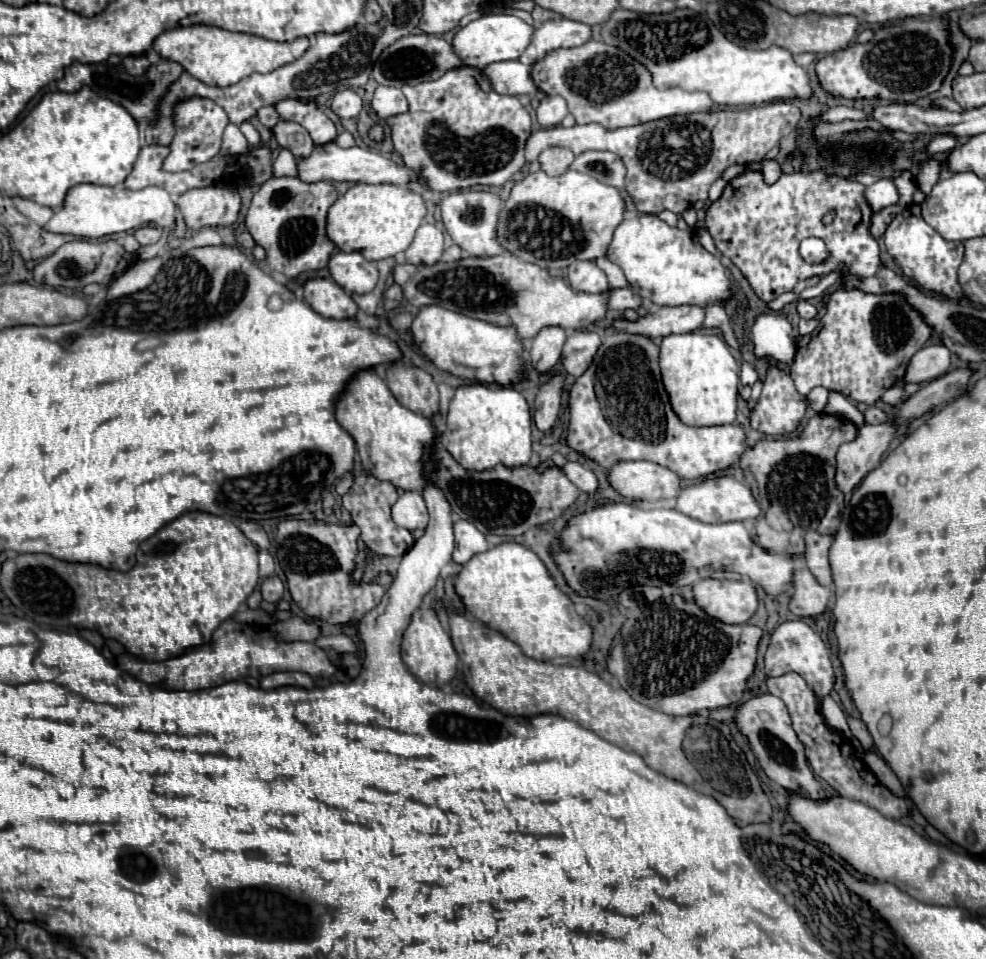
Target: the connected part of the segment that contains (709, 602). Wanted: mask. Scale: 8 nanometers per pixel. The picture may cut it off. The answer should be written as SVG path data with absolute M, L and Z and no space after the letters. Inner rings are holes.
M706 578L692 586L694 602L714 620L744 624L756 612L758 598L752 584L742 580Z

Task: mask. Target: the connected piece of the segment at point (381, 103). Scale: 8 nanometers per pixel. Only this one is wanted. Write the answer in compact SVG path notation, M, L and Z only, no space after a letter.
M378 86L372 98L372 108L380 118L390 118L396 114L406 112L408 104L406 98L402 96L400 88L392 88L392 86Z

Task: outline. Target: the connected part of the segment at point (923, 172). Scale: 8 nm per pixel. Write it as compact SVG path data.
M926 160L920 164L918 168L918 174L916 174L916 182L918 182L918 188L928 194L930 188L940 180L940 172L942 172L942 164L936 162L936 160Z

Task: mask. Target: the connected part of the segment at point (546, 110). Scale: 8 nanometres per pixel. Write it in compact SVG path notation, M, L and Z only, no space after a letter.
M544 96L536 114L538 114L538 122L542 124L542 128L558 126L564 120L564 116L568 114L566 100L562 96Z

